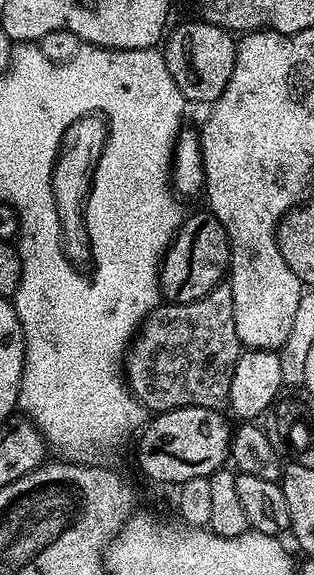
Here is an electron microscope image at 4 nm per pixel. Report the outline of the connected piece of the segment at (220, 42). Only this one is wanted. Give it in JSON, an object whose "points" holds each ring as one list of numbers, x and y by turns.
{"points":[[204,21,196,22,181,23,174,31,172,28,164,36,163,54,167,61,167,69,186,100,190,104,212,105,217,102,231,77,237,44,234,36,224,27,217,27,214,23]]}

